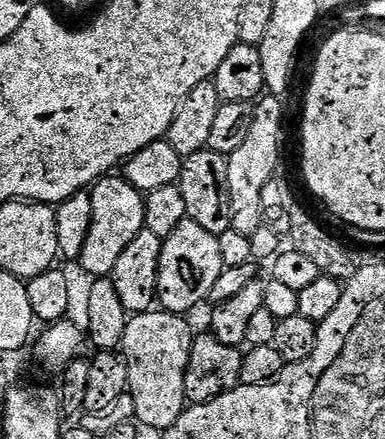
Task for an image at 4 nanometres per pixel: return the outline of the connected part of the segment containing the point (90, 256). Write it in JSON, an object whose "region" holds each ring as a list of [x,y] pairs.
{"region":[[[108,175],[98,180],[92,188],[92,227],[89,230],[84,249],[81,251],[79,265],[92,278],[106,278],[110,276],[119,257],[127,249],[136,236],[144,230],[146,219],[145,199],[142,192],[127,182],[126,178]]]}

